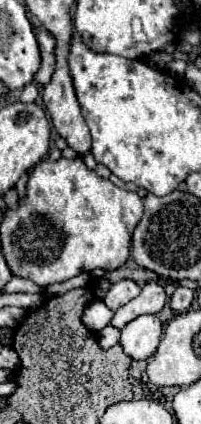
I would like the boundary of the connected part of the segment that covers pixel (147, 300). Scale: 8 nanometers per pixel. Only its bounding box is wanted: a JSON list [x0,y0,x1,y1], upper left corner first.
[110,283,168,329]

